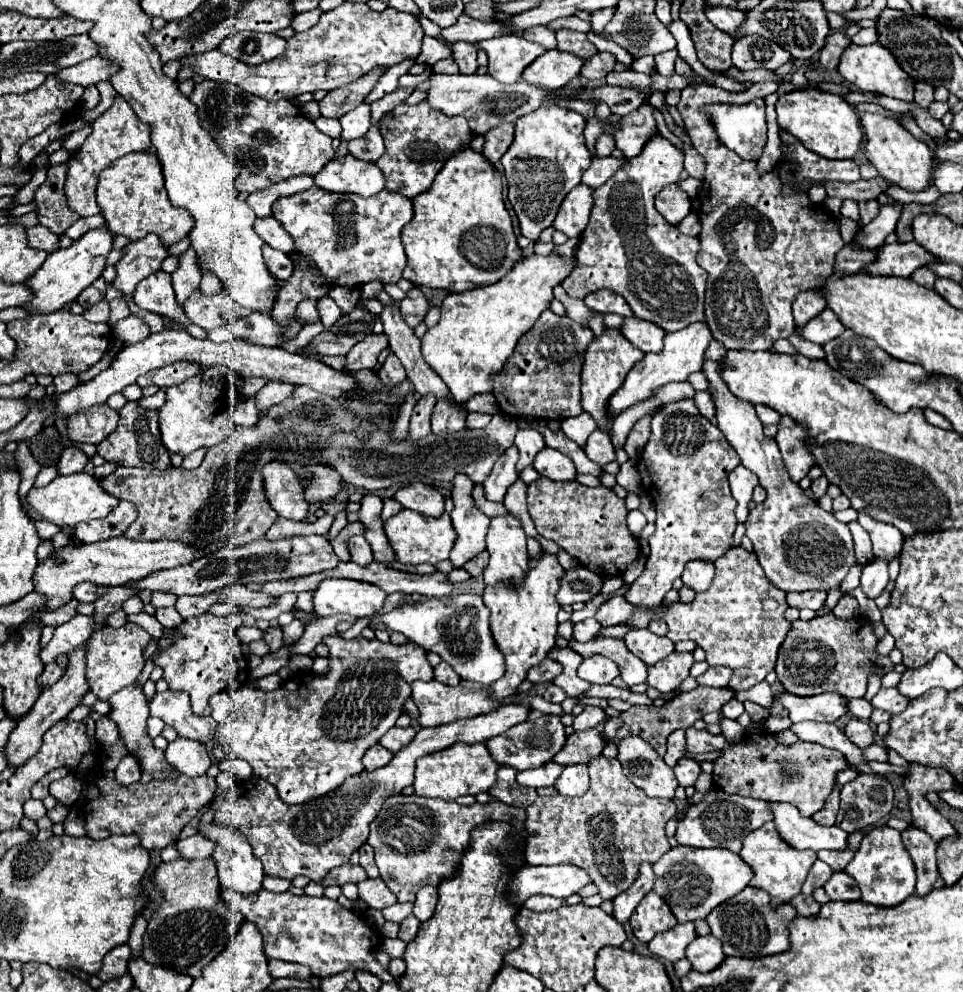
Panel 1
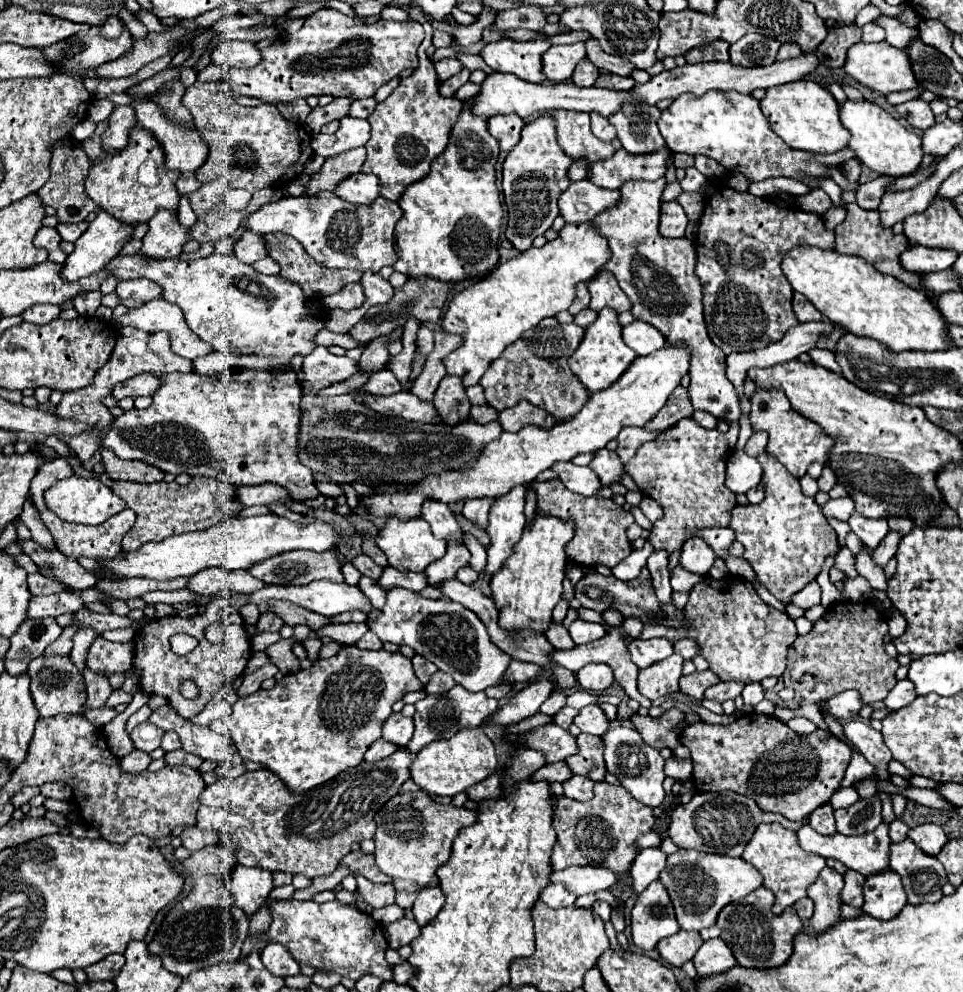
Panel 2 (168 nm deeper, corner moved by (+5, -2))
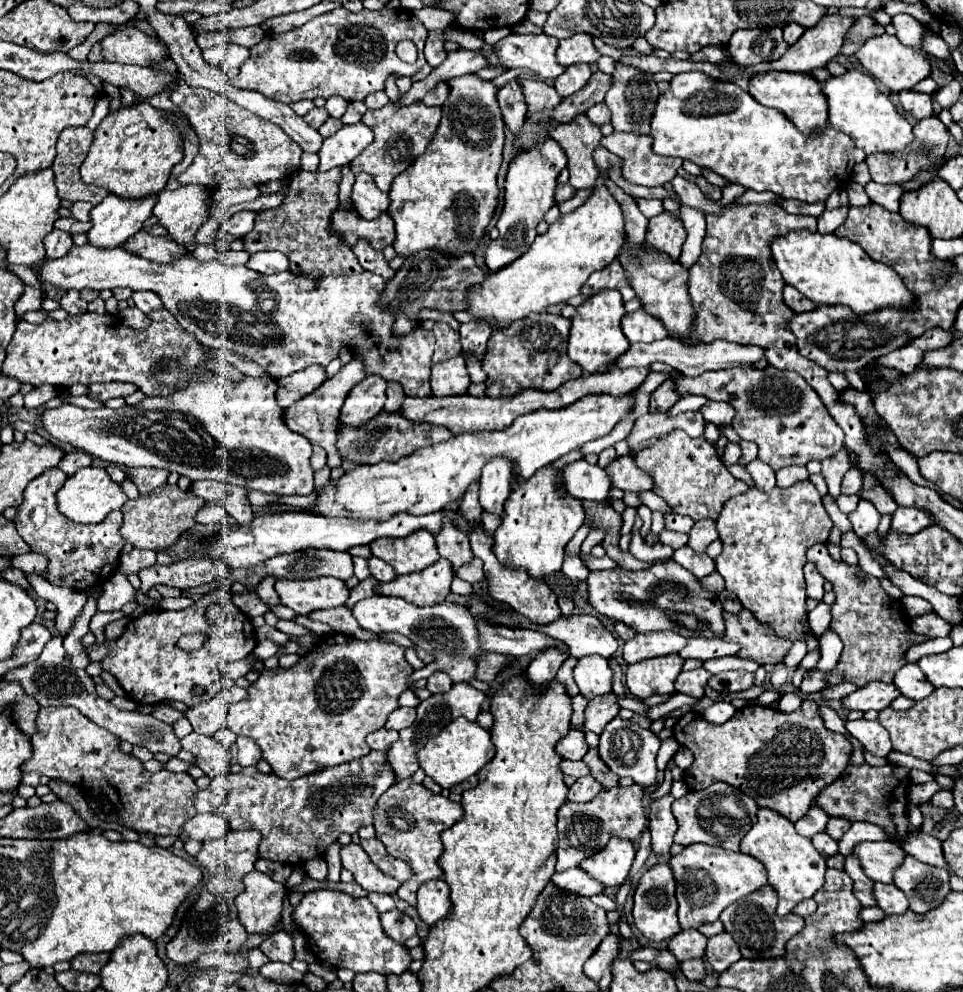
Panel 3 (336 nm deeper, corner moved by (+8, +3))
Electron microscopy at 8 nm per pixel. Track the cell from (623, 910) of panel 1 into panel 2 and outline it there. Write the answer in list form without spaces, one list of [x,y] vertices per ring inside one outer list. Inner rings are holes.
[[[655,846],[655,848],[645,848],[637,854],[633,868],[631,868],[631,876],[633,876],[633,892],[643,892],[655,878],[659,878],[659,872],[665,868],[667,862],[667,854]]]

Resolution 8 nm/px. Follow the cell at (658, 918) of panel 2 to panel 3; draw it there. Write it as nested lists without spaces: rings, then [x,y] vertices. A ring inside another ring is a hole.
[[[658,863],[642,875],[640,885],[636,887],[634,893],[634,925],[648,941],[666,941],[680,931],[674,889],[676,889],[676,881],[666,863]]]

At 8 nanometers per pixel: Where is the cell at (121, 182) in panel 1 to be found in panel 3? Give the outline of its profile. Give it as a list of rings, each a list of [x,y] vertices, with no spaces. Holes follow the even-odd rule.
[[[134,103],[132,107],[108,113],[98,125],[90,153],[80,167],[80,175],[84,183],[102,187],[122,199],[144,199],[164,191],[170,171],[182,161],[182,155],[180,133],[162,117],[162,111],[148,103]]]

